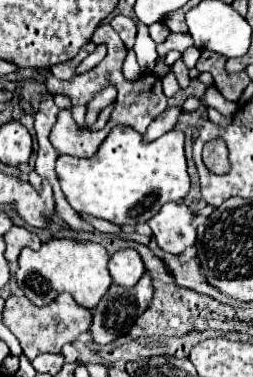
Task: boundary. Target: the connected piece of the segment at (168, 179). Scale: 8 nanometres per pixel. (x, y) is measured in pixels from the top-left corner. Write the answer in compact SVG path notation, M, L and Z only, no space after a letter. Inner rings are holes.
M113 127L109 137L101 143L99 151L89 157L59 155L57 177L61 189L79 213L107 219L117 225L145 223L159 213L169 201L181 201L189 193L189 175L185 161L185 133L171 129L163 137L145 143L143 135L133 127Z

